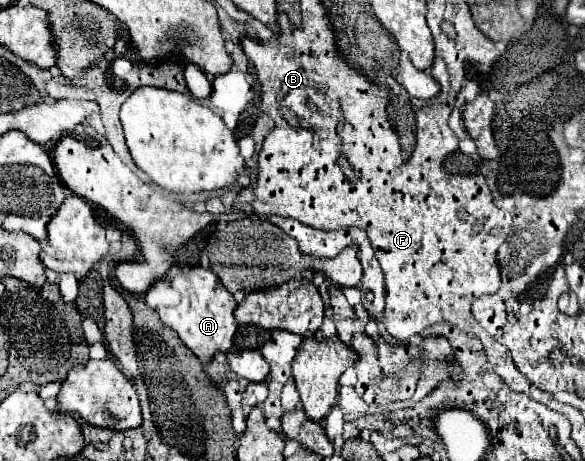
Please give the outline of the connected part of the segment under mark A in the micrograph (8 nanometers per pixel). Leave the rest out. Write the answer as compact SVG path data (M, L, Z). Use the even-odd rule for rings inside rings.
M204 266L182 268L174 278L170 278L170 286L176 291L178 303L173 306L156 308L162 324L170 326L178 338L200 358L200 362L208 362L214 352L230 352L232 338L236 334L234 324L234 296L220 284L220 278Z

